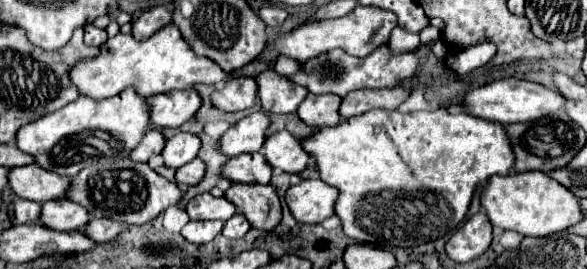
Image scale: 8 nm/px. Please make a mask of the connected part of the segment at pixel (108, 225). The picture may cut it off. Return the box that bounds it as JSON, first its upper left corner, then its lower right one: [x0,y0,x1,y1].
[84,218,122,244]

